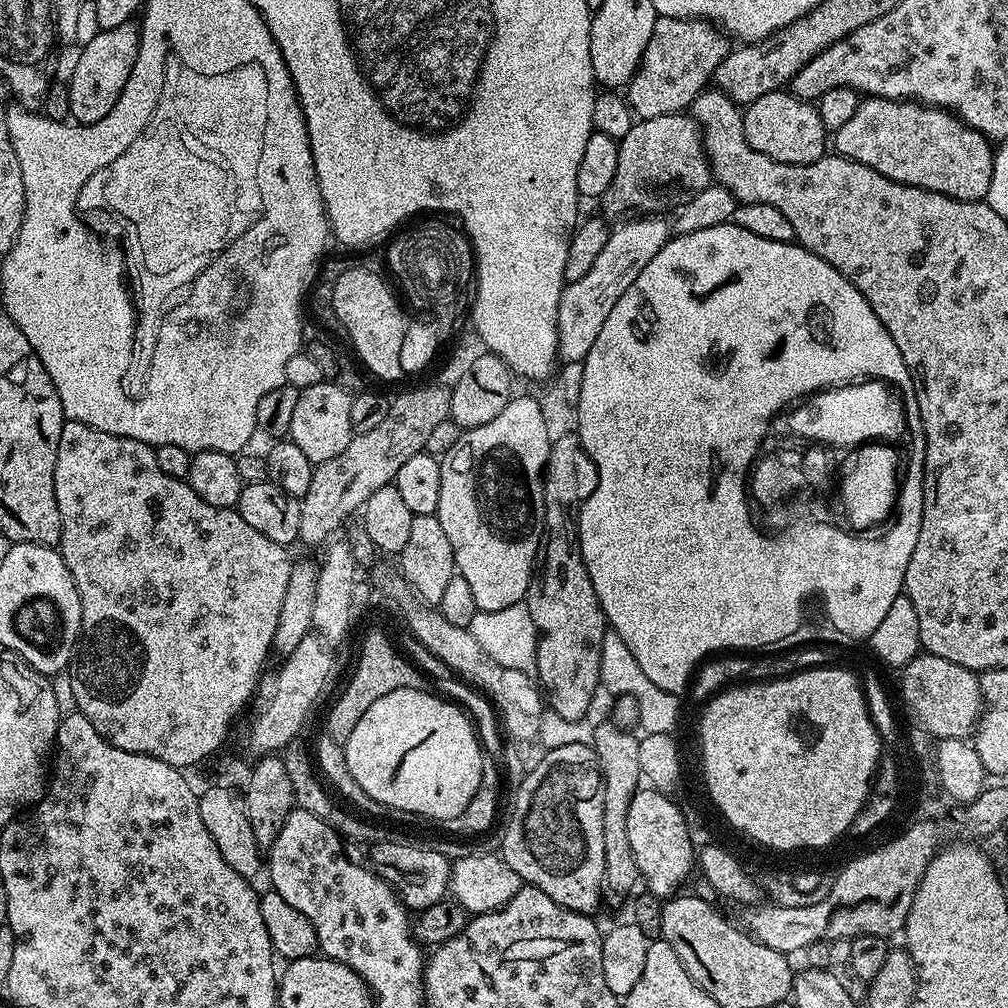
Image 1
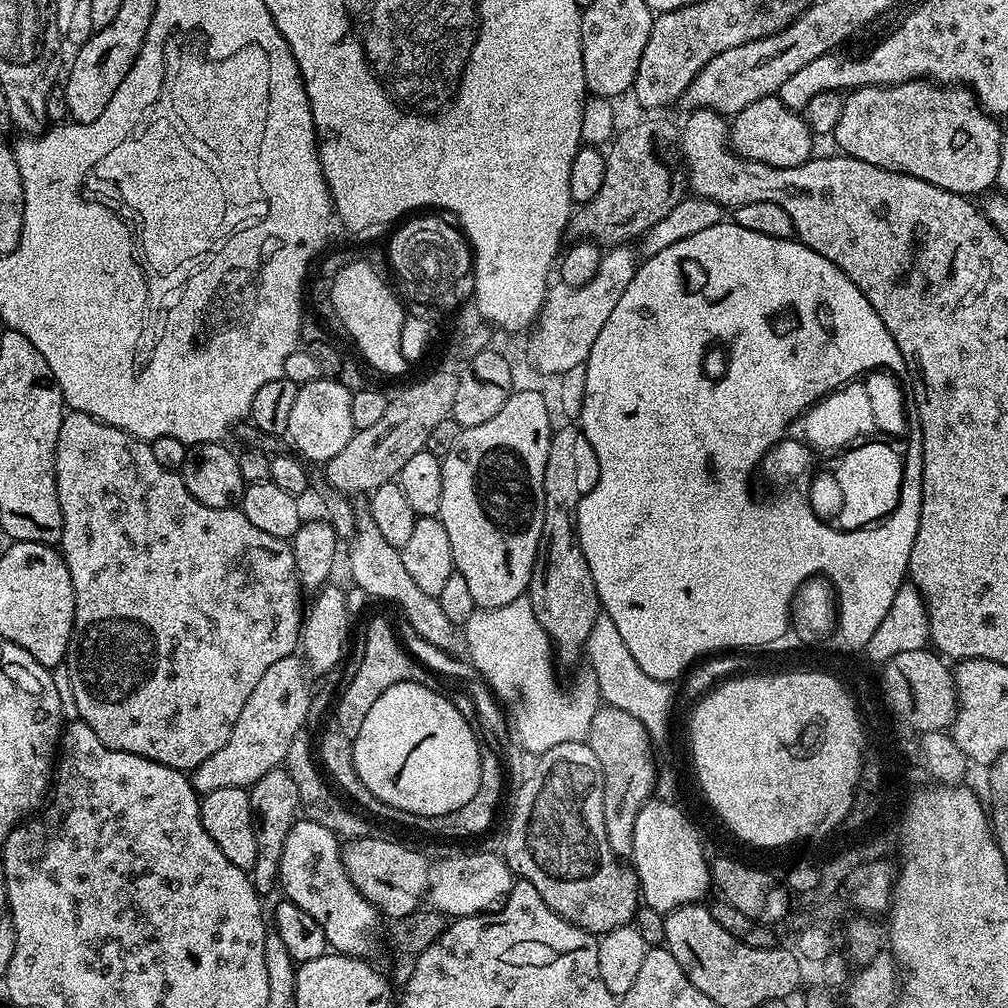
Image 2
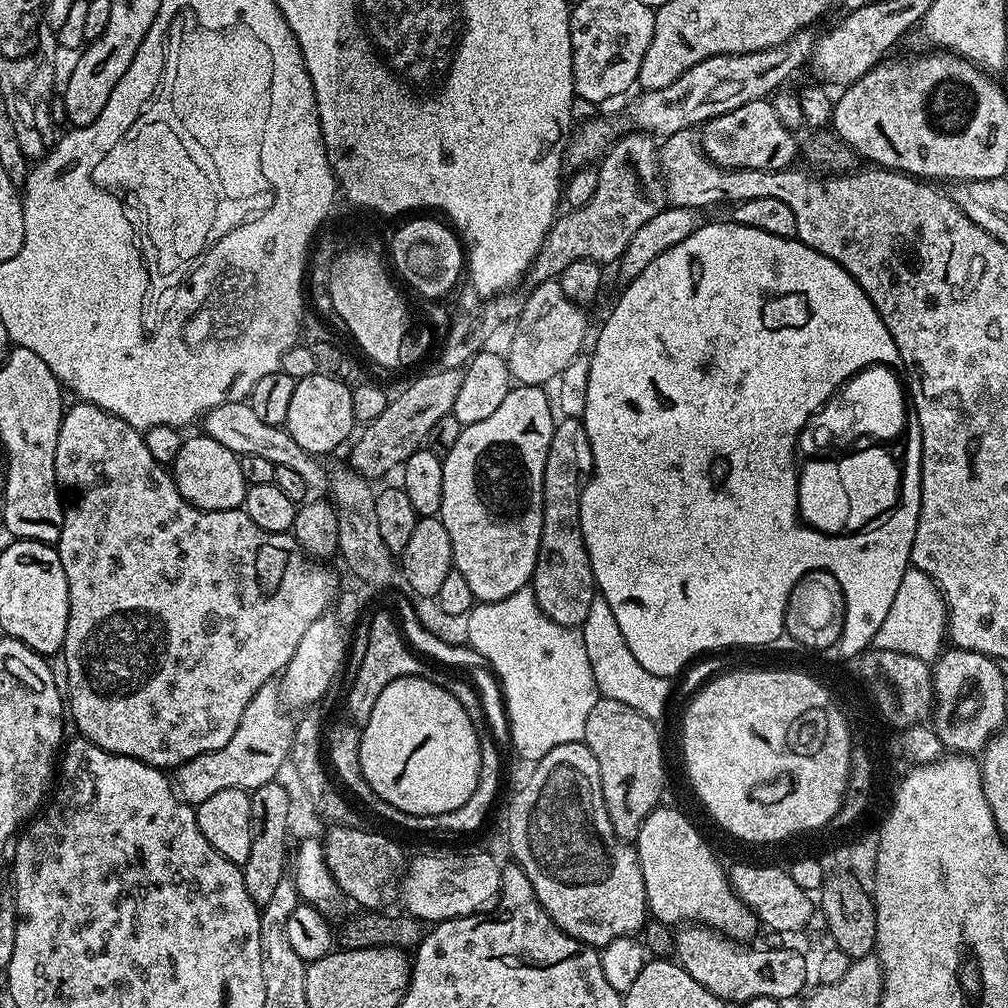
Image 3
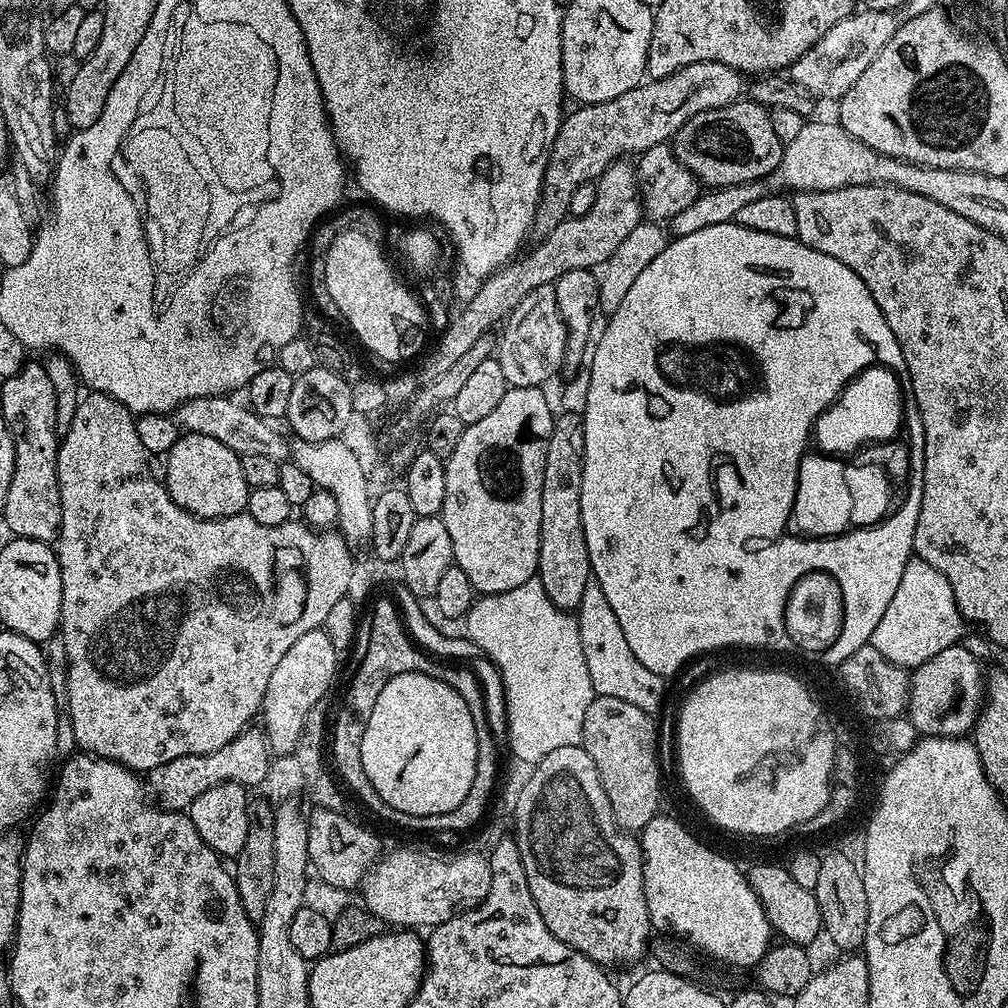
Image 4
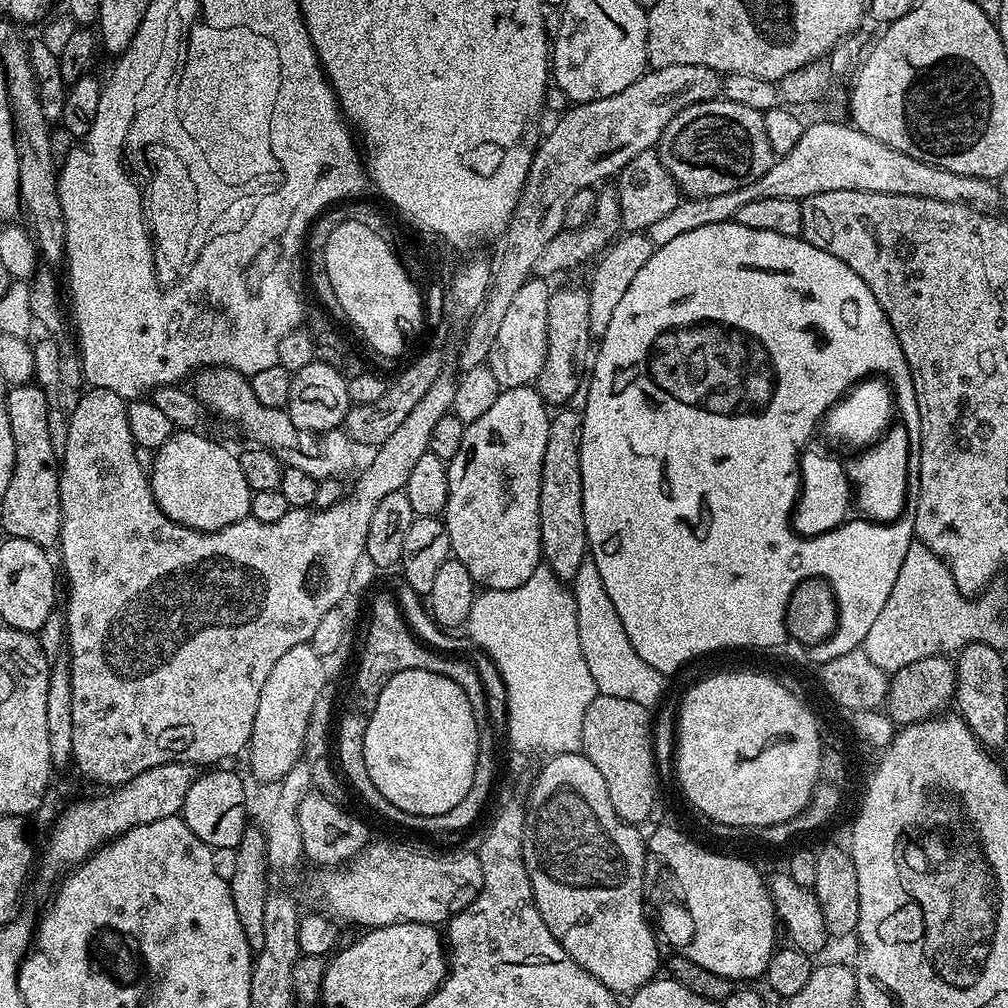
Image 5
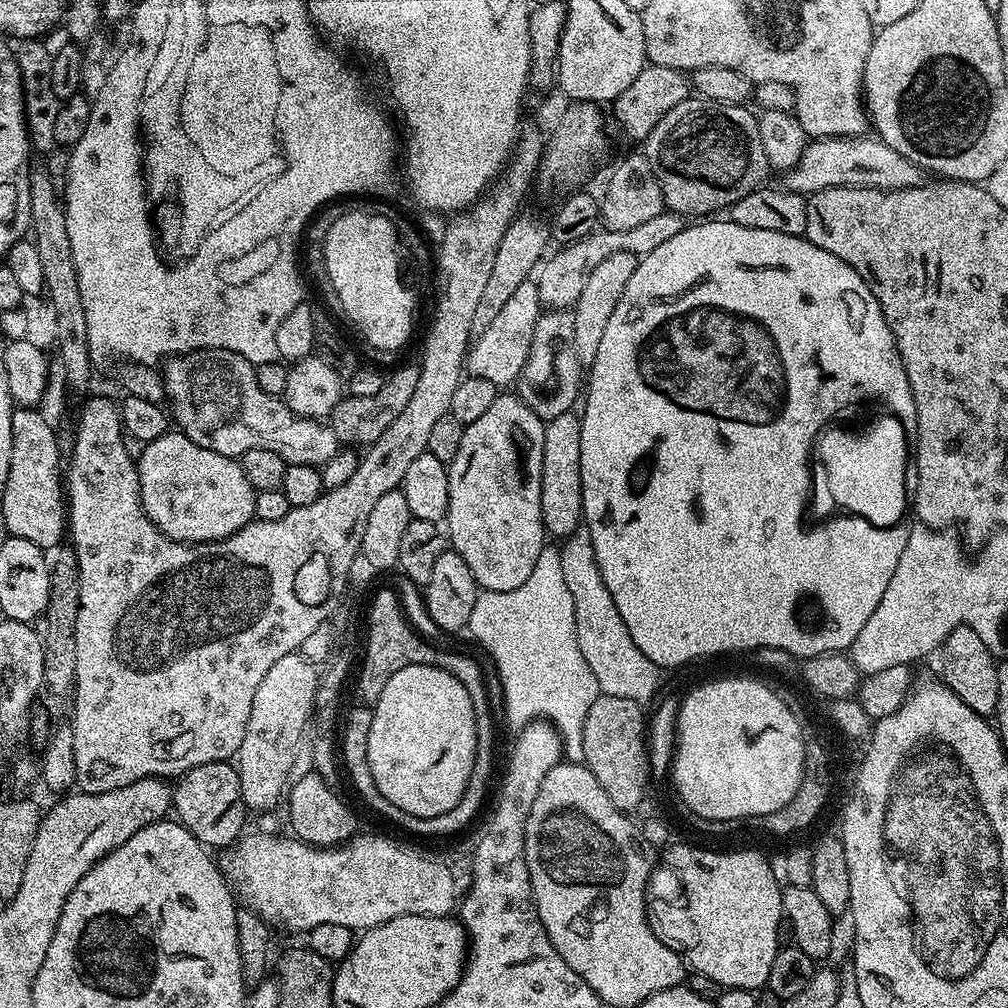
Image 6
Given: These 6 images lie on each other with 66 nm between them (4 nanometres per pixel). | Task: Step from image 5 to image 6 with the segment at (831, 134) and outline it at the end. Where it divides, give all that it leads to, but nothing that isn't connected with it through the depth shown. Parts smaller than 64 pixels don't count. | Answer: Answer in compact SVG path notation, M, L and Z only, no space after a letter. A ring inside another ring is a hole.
M867 135L821 136L813 139L806 146L802 158L798 158L798 164L789 172L783 173L783 187L789 188L791 192L801 194L821 192L827 188L880 188L883 192L889 192L890 190L902 190L903 188L916 188L925 183L926 173L924 169L914 162L910 162L910 158L906 158L906 154L898 154L898 150L886 146L883 140L879 138L868 139ZM665 210L658 214L658 218L650 218L647 222L634 226L634 230L597 230L578 242L556 250L560 252L553 251L539 265L538 275L535 277L541 305L548 310L571 309L582 294L582 289L586 287L586 278L590 278L594 266L606 262L610 254L633 252L637 258L645 256L650 254L650 250L658 250L662 242L674 238L674 234L678 234L685 226L685 217L679 216L677 212Z

